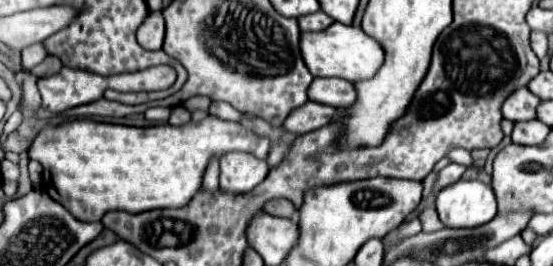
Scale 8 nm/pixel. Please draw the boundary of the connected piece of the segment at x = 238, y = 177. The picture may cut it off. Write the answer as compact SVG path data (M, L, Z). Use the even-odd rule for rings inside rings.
M229 152L221 158L221 190L249 194L269 174L267 162L245 152Z

